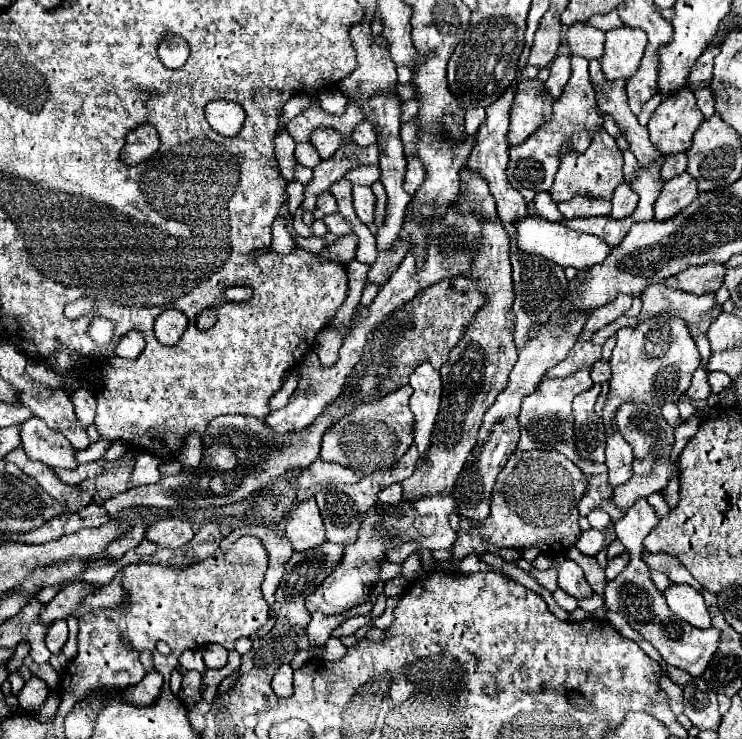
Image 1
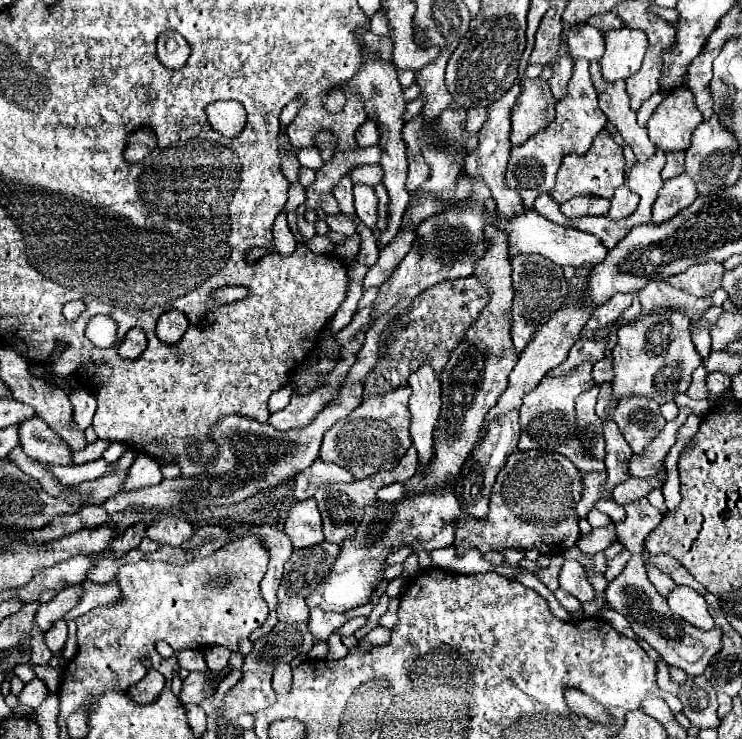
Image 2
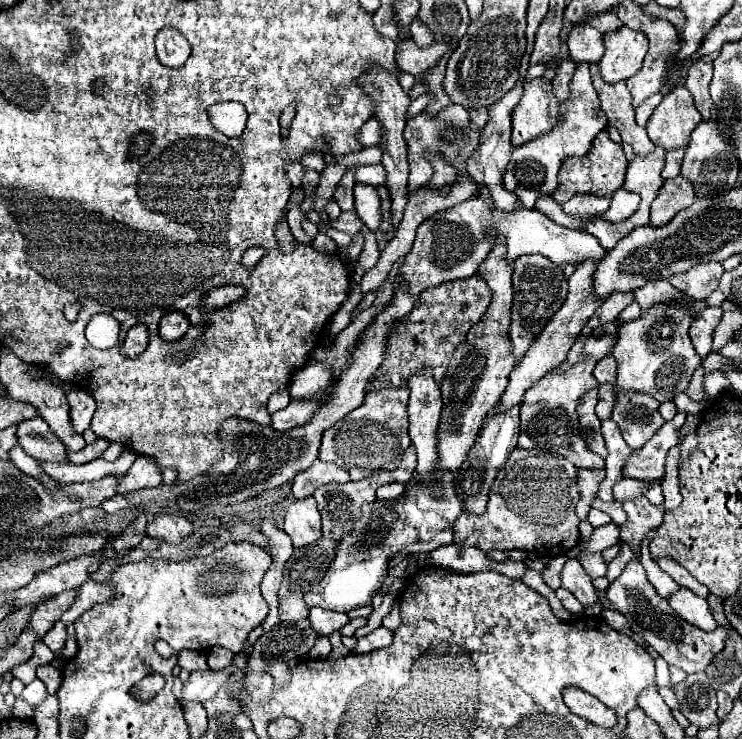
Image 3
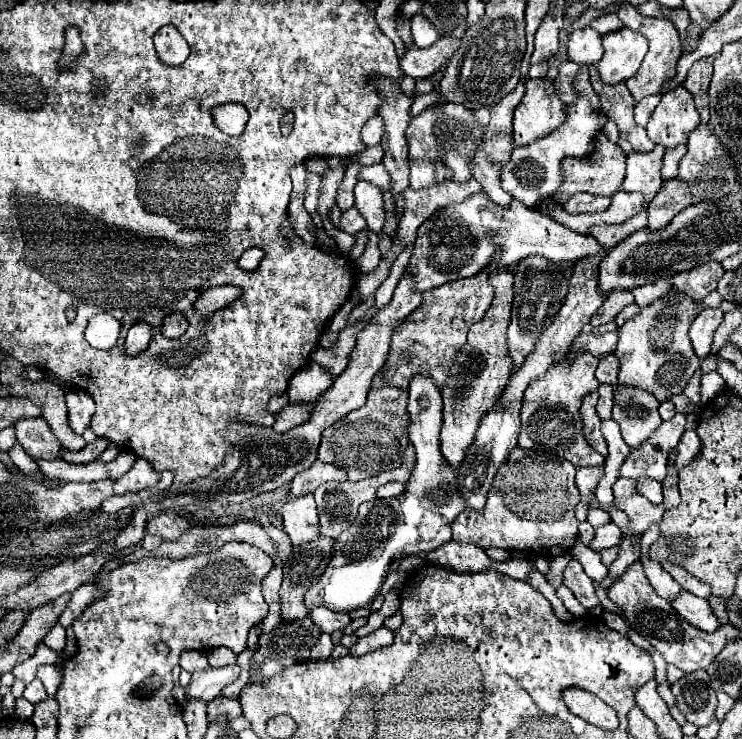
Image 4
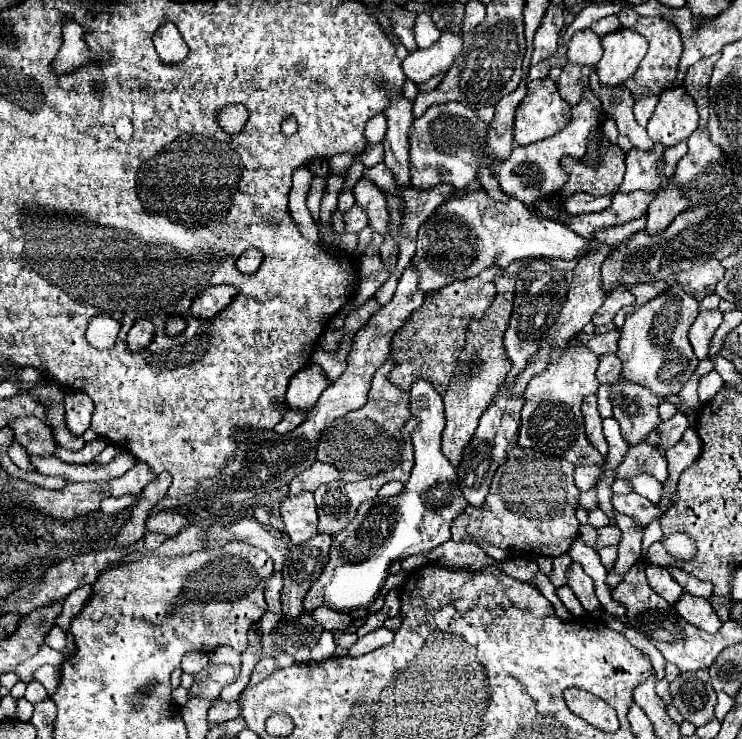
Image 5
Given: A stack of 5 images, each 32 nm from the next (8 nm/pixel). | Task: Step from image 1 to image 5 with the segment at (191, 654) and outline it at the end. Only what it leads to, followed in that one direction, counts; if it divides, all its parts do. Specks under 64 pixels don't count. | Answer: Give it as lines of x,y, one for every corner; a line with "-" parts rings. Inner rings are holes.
192,652
182,658
182,670
190,674
198,674
208,666
208,656
204,652

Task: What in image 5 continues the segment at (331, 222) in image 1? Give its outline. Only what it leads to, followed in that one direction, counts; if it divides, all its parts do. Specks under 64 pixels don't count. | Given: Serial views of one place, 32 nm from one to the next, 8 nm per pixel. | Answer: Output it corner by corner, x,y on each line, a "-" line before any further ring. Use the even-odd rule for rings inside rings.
354,204
344,214
344,222
346,222
346,232
360,232
362,228
368,226
368,216
366,216
366,212
358,204

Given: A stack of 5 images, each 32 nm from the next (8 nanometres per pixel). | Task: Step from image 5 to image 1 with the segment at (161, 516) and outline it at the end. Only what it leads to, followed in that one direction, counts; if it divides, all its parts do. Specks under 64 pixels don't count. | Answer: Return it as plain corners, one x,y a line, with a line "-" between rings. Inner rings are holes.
160,518
146,532
148,540
164,548
180,548
188,540
192,540
192,536
194,536
192,526
180,518

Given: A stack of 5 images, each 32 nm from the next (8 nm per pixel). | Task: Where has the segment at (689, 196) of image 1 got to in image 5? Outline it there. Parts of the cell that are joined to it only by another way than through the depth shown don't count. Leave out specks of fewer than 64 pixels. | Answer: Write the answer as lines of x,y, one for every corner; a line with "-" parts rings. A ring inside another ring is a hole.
668,180
666,188
652,200
646,212
646,234
654,236
656,232
662,232
668,228
668,224
674,220
676,214
684,212
688,208
688,198
680,196
680,188
674,180

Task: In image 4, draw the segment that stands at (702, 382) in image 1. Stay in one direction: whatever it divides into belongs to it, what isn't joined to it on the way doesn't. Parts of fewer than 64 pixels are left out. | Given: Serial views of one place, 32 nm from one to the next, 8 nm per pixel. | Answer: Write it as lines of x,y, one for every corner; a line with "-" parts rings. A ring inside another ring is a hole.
694,372
694,376
690,378
690,382
686,384
686,388
684,388
684,396
692,402
692,404
700,404
700,392
698,392
698,388
700,388
700,372

